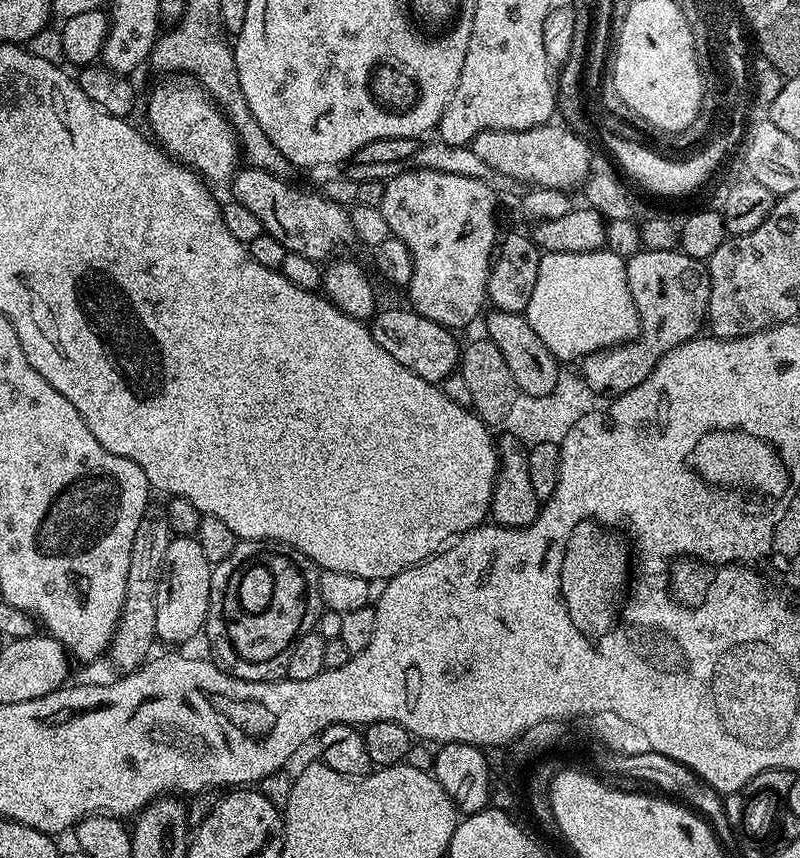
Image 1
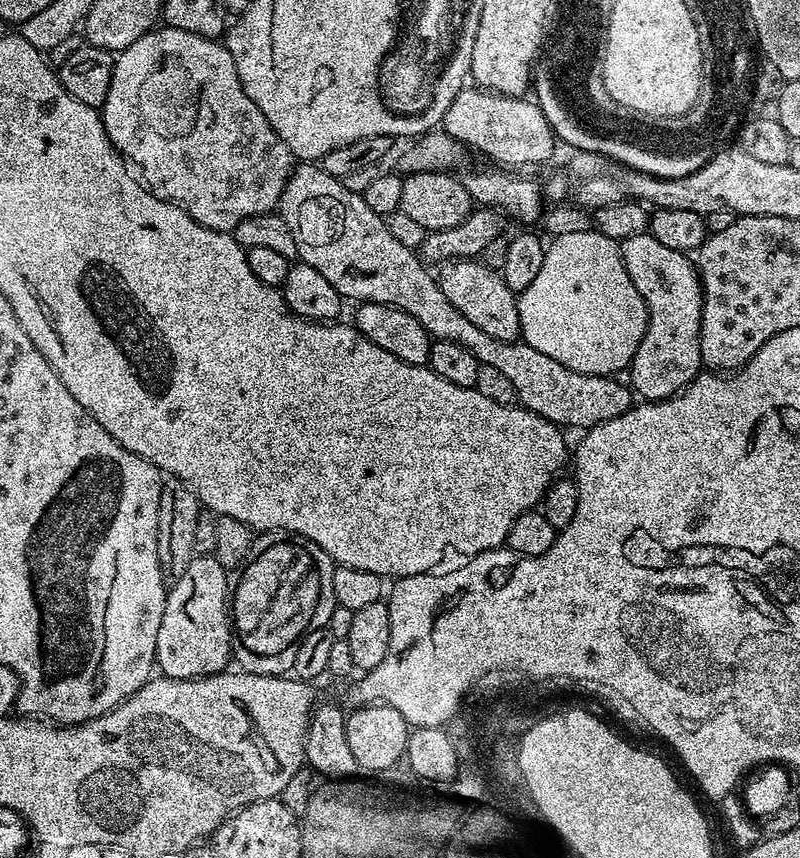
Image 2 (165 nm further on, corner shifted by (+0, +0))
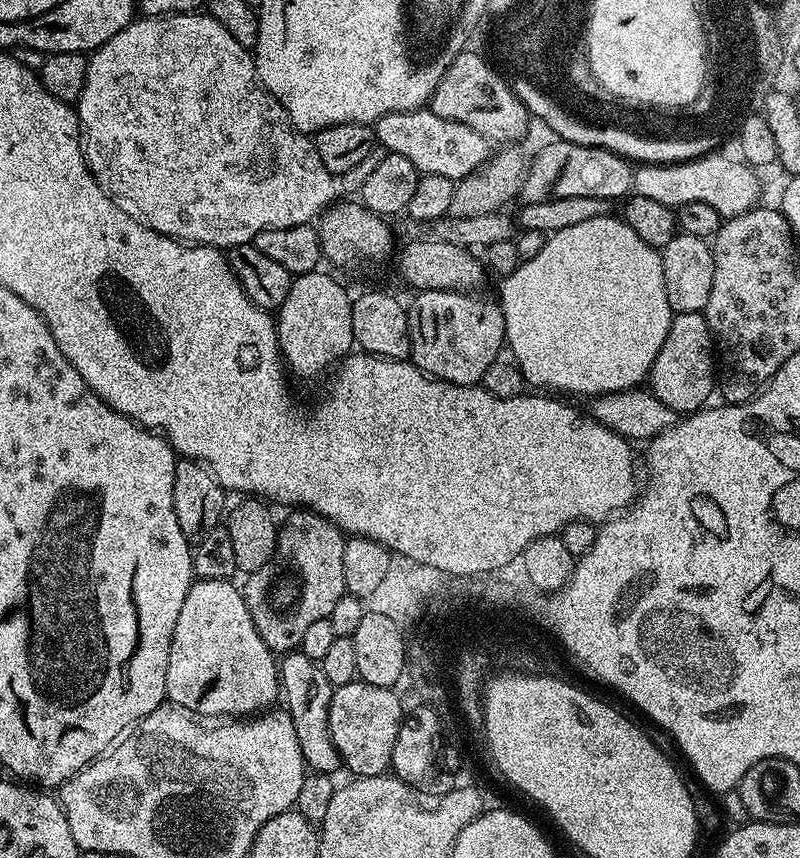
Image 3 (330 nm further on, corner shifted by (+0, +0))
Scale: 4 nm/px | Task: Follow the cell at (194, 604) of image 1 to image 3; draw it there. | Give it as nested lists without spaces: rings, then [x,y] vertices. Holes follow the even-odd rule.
[[[197,579],[186,594],[186,602],[182,602],[182,611],[178,613],[178,626],[174,626],[174,638],[170,642],[170,662],[166,662],[166,697],[175,707],[183,708],[189,714],[195,714],[197,717],[220,716],[216,718],[248,718],[253,714],[259,714],[265,710],[271,709],[272,704],[277,703],[281,695],[280,673],[278,671],[278,660],[271,650],[262,642],[258,630],[252,621],[252,615],[248,609],[248,601],[245,593],[235,588],[232,580],[201,580]]]

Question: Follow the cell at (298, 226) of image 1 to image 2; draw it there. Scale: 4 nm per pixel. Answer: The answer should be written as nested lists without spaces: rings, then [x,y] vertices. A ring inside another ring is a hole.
[[[300,162],[293,167],[280,195],[278,215],[290,226],[290,234],[294,234],[299,263],[314,266],[345,301],[400,308],[410,314],[410,318],[418,318],[433,341],[446,340],[466,346],[480,365],[502,370],[510,386],[514,386],[519,407],[529,408],[554,425],[579,430],[618,418],[633,407],[634,393],[627,383],[619,384],[619,379],[610,376],[578,374],[578,370],[570,370],[562,366],[562,362],[546,358],[546,354],[534,350],[534,346],[520,340],[493,338],[474,326],[474,322],[442,294],[439,279],[428,273],[431,272],[429,265],[390,234],[385,217],[374,214],[361,193],[346,190],[344,181],[326,174],[319,163]]]

